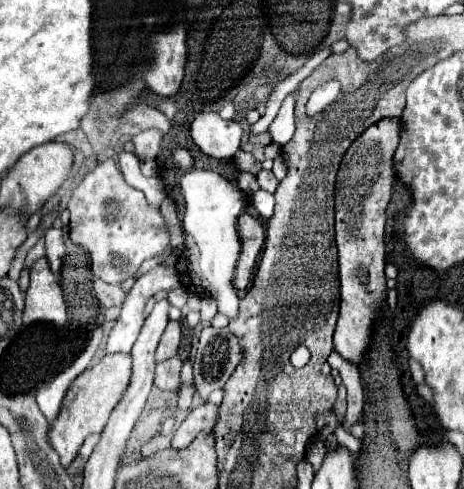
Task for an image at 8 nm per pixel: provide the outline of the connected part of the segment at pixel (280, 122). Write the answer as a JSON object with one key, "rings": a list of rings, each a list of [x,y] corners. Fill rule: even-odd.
{"rings":[[[295,93],[287,95],[287,99],[283,101],[281,105],[281,111],[279,115],[275,117],[275,121],[271,123],[269,127],[269,133],[271,133],[271,139],[277,143],[277,145],[285,145],[291,137],[293,137],[293,131],[295,131],[295,121],[293,121],[293,109],[295,109]]]}

